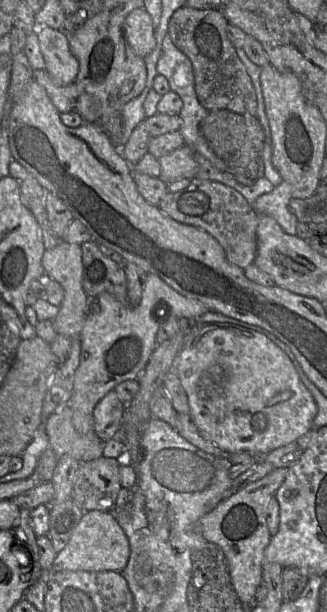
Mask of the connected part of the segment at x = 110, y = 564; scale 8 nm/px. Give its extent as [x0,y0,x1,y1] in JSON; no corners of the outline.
[41,511,130,581]

